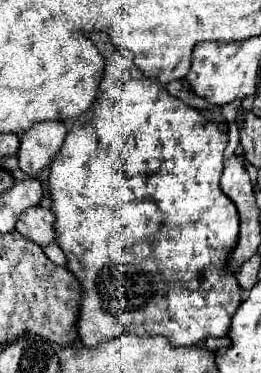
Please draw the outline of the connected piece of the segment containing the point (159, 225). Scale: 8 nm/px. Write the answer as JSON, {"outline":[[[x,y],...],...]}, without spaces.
{"outline":[[[94,32],[90,34],[90,40],[96,44],[96,48],[106,60],[98,96],[84,114],[80,114],[70,122],[64,146],[50,164],[50,178],[48,178],[48,188],[52,194],[52,212],[56,216],[54,220],[56,242],[60,246],[68,246],[64,248],[66,268],[80,280],[82,286],[82,304],[76,320],[78,336],[88,348],[114,336],[120,336],[124,332],[134,332],[142,336],[162,334],[172,342],[172,346],[196,346],[204,342],[208,336],[226,336],[230,330],[230,318],[236,312],[236,306],[240,306],[242,302],[242,288],[238,284],[238,278],[228,268],[230,254],[236,248],[240,236],[238,212],[234,202],[220,190],[220,174],[224,170],[224,148],[228,136],[220,132],[214,122],[206,120],[200,112],[196,112],[196,108],[184,104],[180,98],[170,96],[168,90],[160,86],[160,82],[156,82],[156,78],[148,78],[142,70],[138,70],[136,64],[128,58],[128,54],[110,40],[110,36],[106,36],[104,32]]]}

